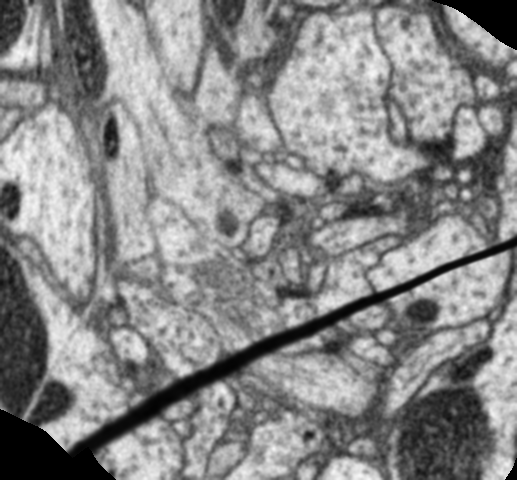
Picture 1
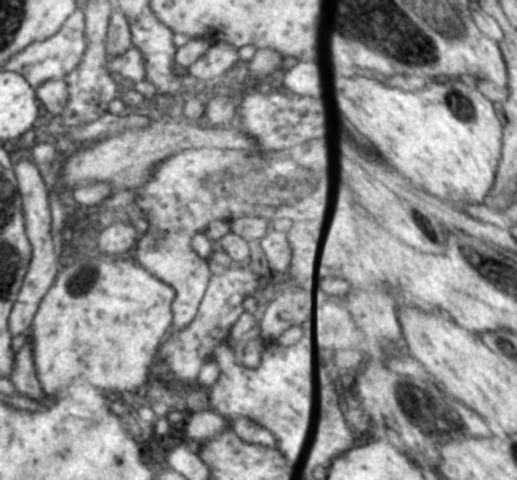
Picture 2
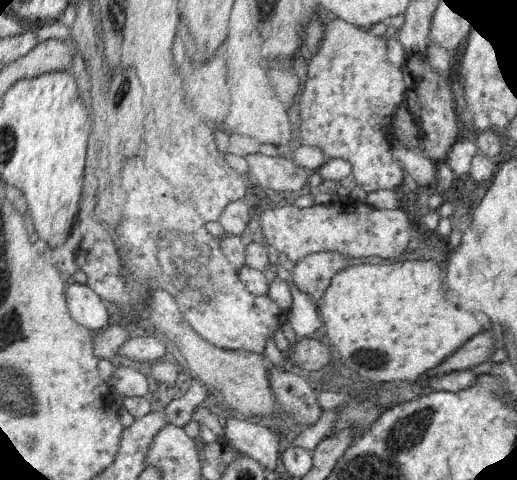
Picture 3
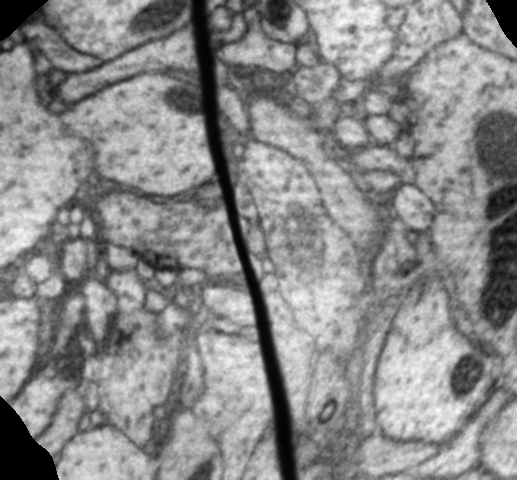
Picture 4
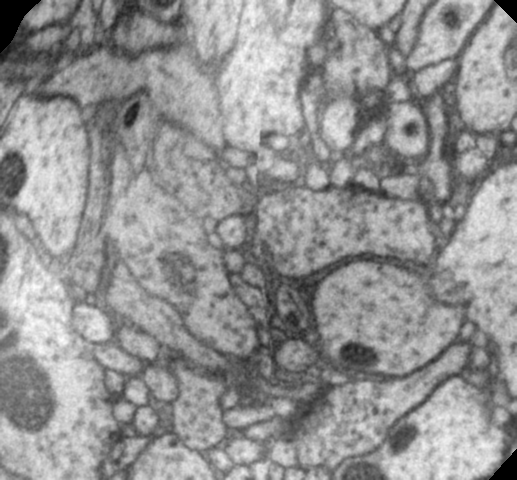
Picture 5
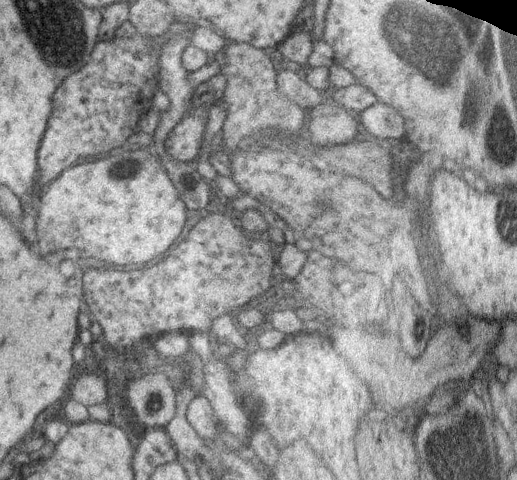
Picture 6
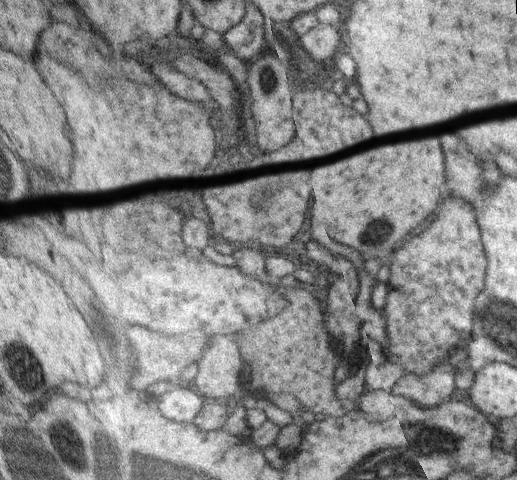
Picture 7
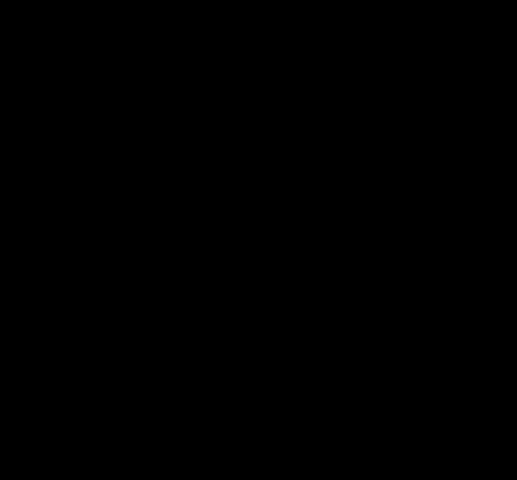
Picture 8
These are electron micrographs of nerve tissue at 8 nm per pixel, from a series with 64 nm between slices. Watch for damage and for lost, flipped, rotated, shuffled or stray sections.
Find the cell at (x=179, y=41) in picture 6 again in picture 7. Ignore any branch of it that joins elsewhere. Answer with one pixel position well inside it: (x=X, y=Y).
(x=370, y=322)

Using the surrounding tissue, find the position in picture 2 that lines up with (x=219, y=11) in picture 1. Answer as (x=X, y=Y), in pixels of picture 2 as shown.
(x=417, y=387)

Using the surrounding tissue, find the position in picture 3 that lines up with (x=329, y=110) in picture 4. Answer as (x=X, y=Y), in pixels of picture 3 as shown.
(x=182, y=389)

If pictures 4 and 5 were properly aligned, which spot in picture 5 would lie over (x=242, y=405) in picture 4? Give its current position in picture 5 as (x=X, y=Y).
(x=252, y=87)

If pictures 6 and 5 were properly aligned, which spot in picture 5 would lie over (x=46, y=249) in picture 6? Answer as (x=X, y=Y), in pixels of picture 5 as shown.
(x=451, y=309)

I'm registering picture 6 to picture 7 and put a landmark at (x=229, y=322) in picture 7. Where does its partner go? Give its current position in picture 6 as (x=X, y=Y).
(x=304, y=169)

